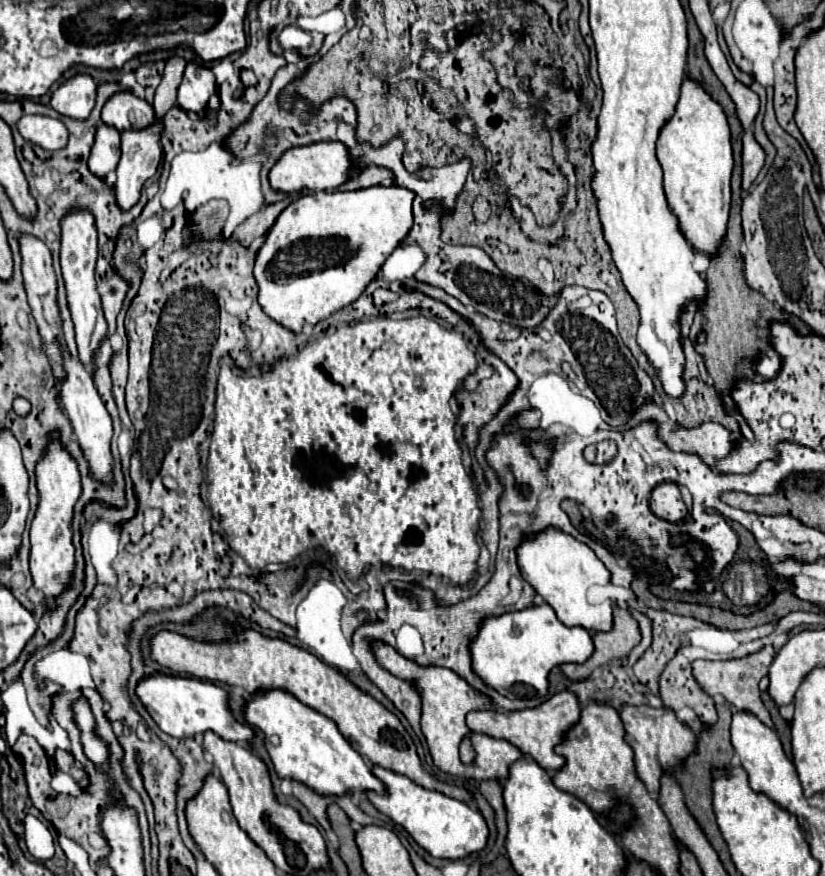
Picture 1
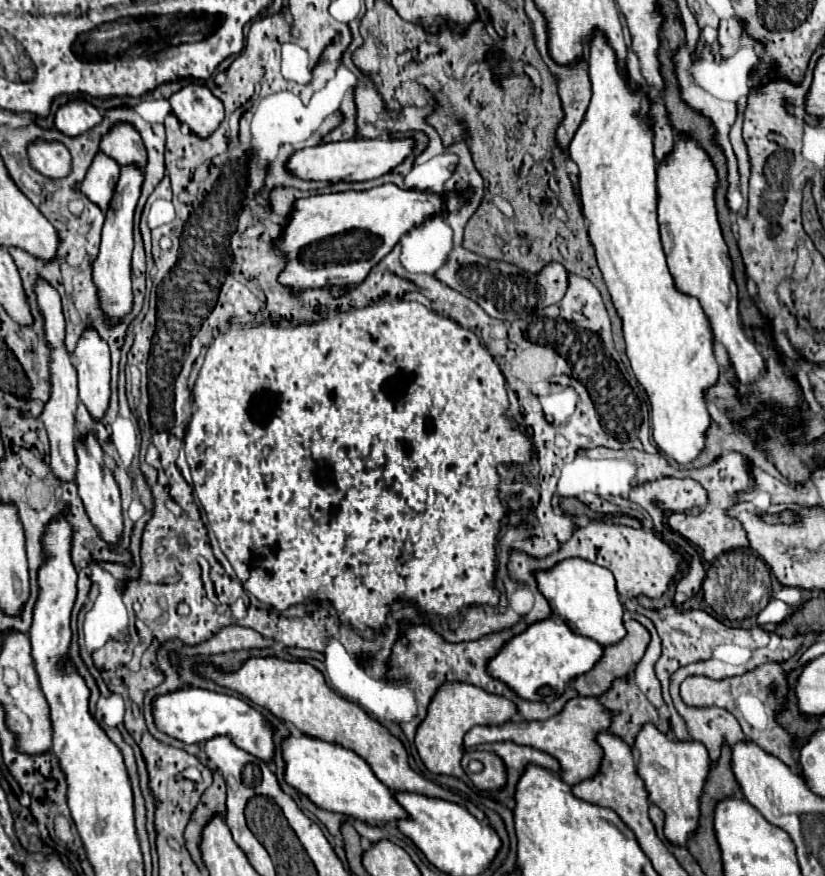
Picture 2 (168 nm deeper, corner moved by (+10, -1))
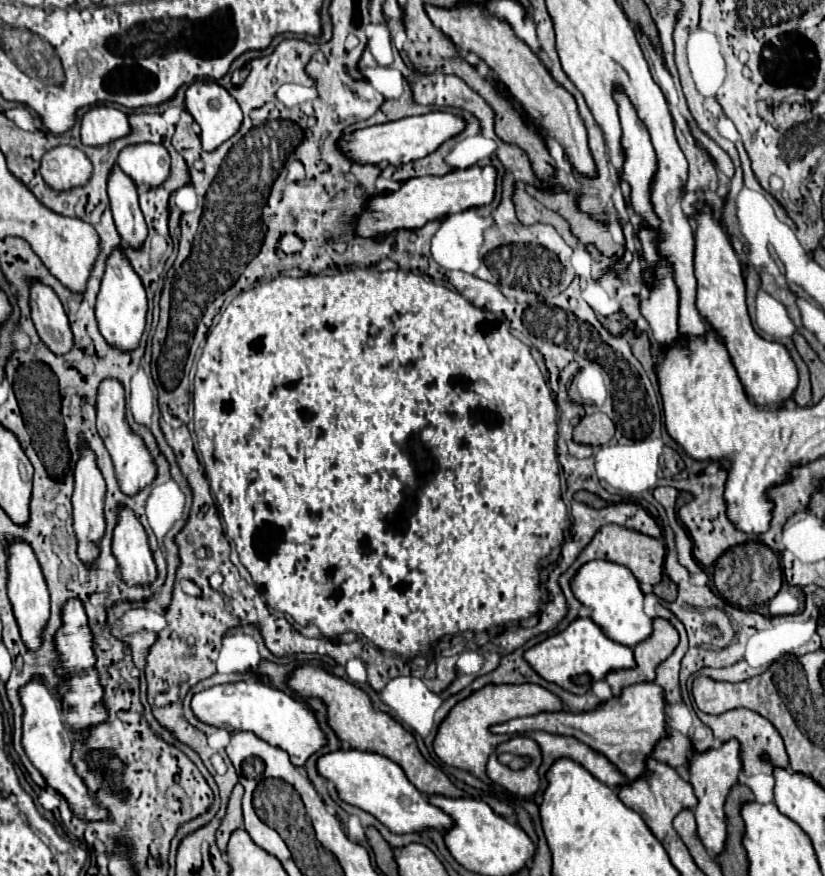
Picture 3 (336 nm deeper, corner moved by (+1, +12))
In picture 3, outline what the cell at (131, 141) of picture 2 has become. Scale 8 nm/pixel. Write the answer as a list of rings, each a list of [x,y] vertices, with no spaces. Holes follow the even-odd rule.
[[[136,144],[120,152],[118,166],[136,186],[152,190],[170,176],[170,154],[162,144]]]

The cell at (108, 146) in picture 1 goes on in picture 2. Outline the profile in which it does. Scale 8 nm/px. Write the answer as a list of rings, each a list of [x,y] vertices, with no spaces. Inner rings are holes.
[[[99,151],[97,157],[93,157],[93,165],[85,175],[81,191],[105,211],[109,207],[117,177],[119,177],[119,165],[111,157],[105,157],[105,153]]]

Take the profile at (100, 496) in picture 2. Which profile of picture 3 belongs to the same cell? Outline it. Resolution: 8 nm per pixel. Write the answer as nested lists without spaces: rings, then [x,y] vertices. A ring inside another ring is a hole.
[[[120,508],[120,522],[114,530],[112,552],[118,560],[118,576],[128,586],[148,586],[158,578],[148,538],[130,508]]]

